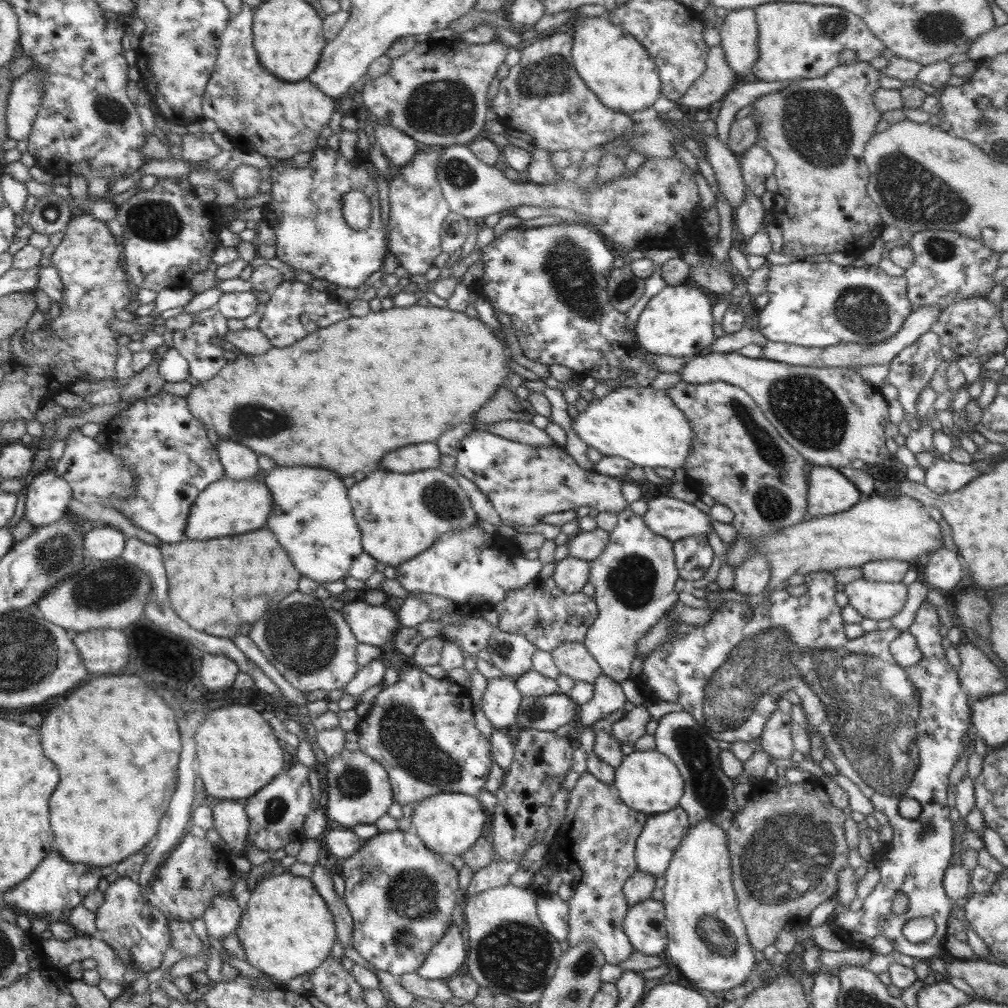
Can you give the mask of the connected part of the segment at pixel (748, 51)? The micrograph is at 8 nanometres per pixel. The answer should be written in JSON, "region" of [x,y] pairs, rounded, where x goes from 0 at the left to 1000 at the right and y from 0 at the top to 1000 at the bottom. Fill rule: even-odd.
{"region":[[[735,8],[723,12],[713,32],[720,62],[732,76],[740,75],[753,55],[753,32],[748,9]]]}

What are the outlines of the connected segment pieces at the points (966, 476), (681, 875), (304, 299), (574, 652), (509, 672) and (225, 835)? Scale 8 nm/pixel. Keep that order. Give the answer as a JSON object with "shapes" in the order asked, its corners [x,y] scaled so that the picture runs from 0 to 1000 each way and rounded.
{"shapes":[[[[929,455],[925,462],[918,465],[917,480],[925,488],[938,490],[948,488],[966,476],[973,468],[966,459],[954,460],[944,455]]],[[[704,813],[690,816],[683,822],[675,839],[669,844],[667,853],[659,866],[661,877],[657,881],[662,925],[661,946],[664,953],[692,981],[704,982],[711,987],[722,987],[725,980],[743,974],[749,969],[751,956],[748,940],[744,937],[741,923],[731,902],[726,875],[725,853],[719,820]]],[[[292,277],[291,279],[280,280],[268,292],[256,326],[264,332],[270,343],[284,345],[305,334],[306,331],[347,313],[346,305],[336,299],[335,296],[333,297],[323,290],[317,290],[308,282],[302,282]]],[[[562,637],[547,648],[548,655],[555,667],[571,676],[589,680],[597,668],[597,664],[581,645],[578,638]]],[[[493,623],[488,625],[488,632],[484,634],[484,644],[482,644],[486,648],[488,660],[498,666],[499,672],[507,674],[514,673],[528,664],[528,651],[532,645],[532,641],[524,637],[520,631],[502,628]]],[[[218,794],[212,799],[211,820],[217,825],[220,833],[224,835],[234,847],[240,848],[247,822],[246,809],[243,800],[231,794]]]]}

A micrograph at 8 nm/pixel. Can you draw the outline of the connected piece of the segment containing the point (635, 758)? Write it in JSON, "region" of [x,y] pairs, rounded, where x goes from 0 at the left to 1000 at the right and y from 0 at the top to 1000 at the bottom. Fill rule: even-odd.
{"region":[[[629,744],[619,750],[616,760],[610,763],[608,779],[613,783],[615,794],[635,807],[641,809],[667,804],[674,800],[678,789],[679,775],[675,765],[659,748]]]}

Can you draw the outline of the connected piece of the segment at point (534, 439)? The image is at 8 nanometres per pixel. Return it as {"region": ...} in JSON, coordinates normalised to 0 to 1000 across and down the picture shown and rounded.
{"region":[[[469,417],[469,425],[479,424],[479,427],[487,429],[498,435],[508,436],[510,438],[520,439],[526,442],[534,441],[554,441],[546,435],[541,427],[538,427],[528,420],[512,419],[502,417],[502,419],[494,419],[494,421],[479,421]]]}

